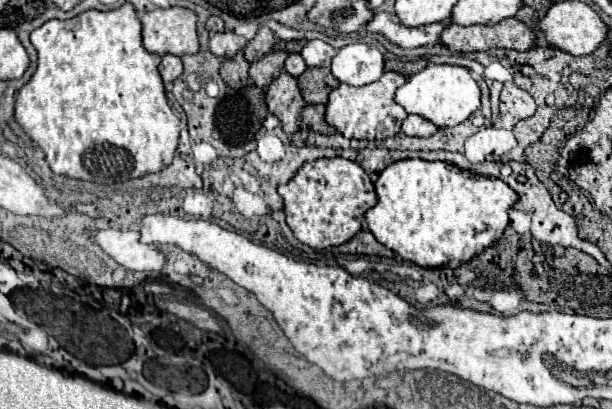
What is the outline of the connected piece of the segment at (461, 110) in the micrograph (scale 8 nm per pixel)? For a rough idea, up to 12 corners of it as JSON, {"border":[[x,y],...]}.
{"border":[[428,64],[396,102],[438,128],[480,108],[464,66]]}

